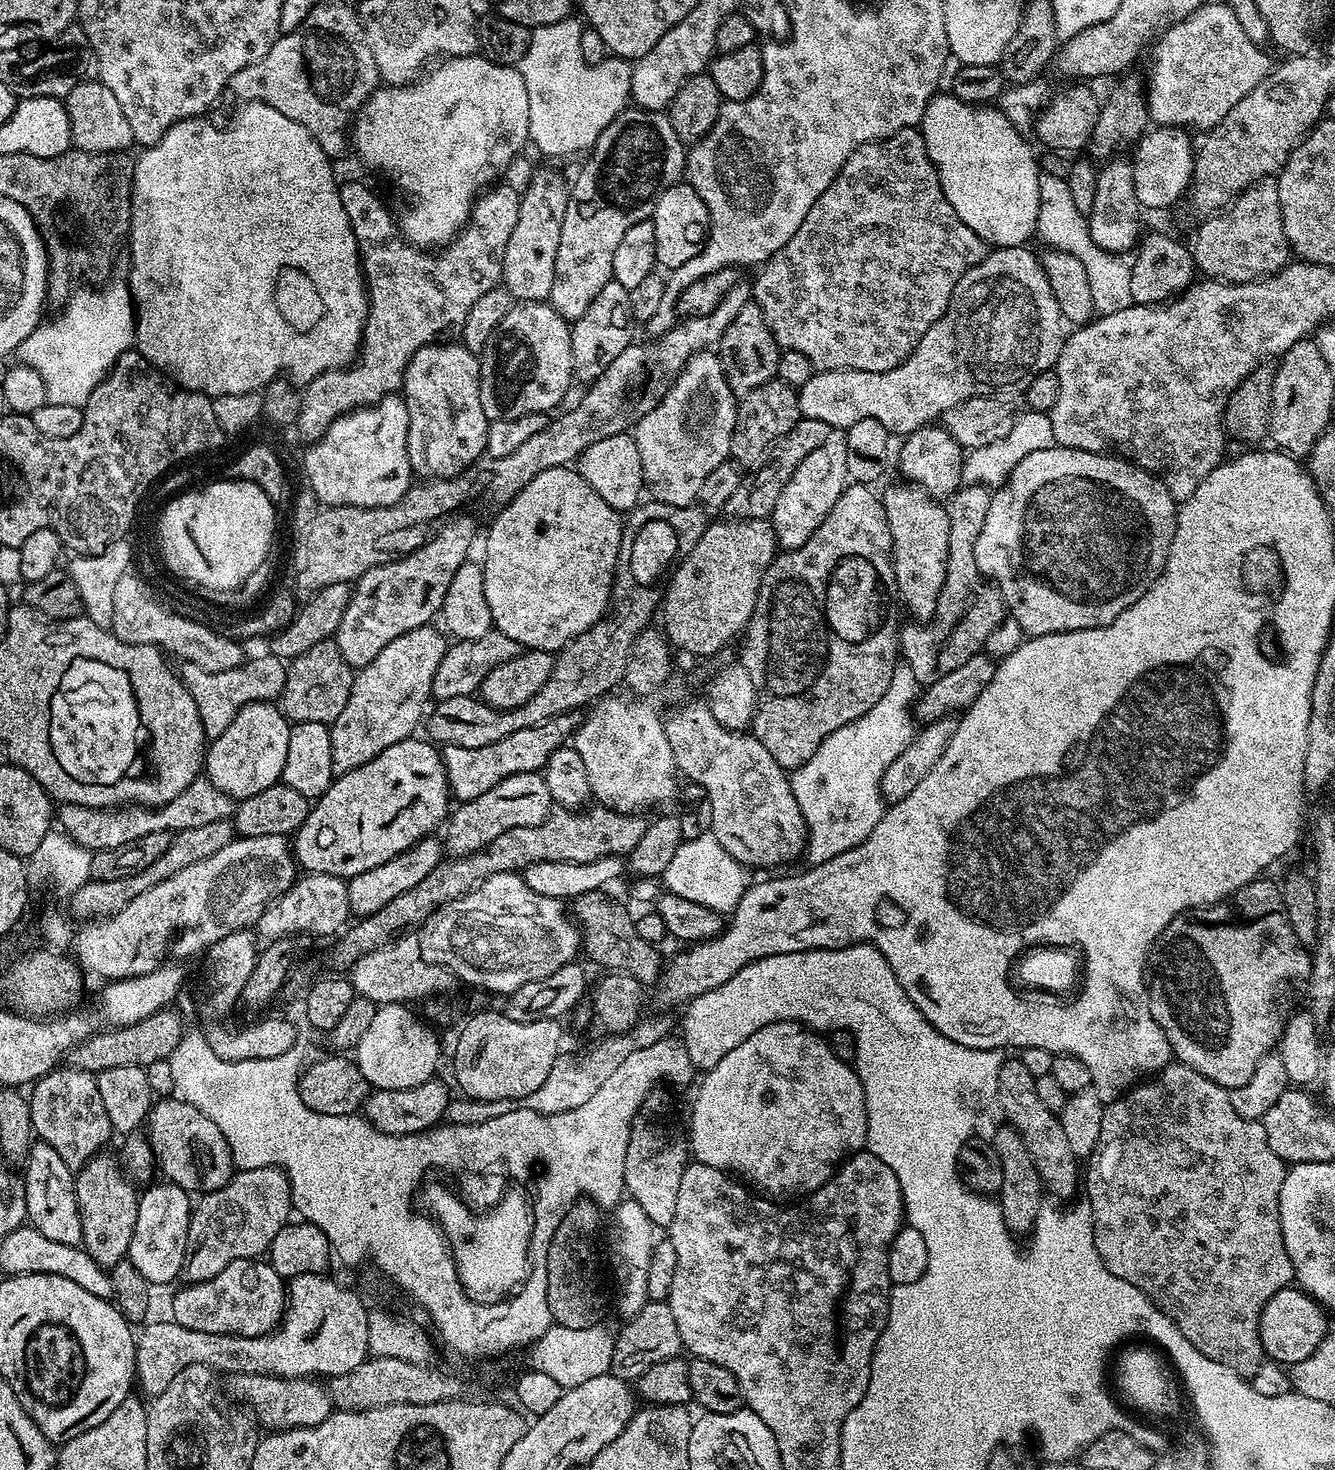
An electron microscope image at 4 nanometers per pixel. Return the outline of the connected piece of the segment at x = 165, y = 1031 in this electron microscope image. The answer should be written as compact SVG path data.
M172 1011L155 1012L150 1014L150 1018L142 1018L142 1022L131 1024L125 1028L97 1031L69 1050L66 1057L67 1067L95 1074L102 1070L110 1070L114 1066L148 1068L150 1062L168 1059L174 1054L178 1042L186 1031L183 1018Z

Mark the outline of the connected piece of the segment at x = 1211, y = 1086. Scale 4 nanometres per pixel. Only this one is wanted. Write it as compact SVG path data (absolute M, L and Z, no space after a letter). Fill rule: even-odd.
M1169 1062L1151 1078L1129 1088L1123 1096L1107 1101L1102 1114L1102 1134L1098 1134L1098 1146L1087 1157L1088 1172L1086 1168L1082 1176L1082 1188L1088 1191L1086 1207L1090 1213L1094 1246L1106 1270L1110 1270L1114 1278L1122 1278L1122 1282L1138 1286L1138 1290L1154 1301L1178 1326L1178 1330L1182 1330L1185 1338L1202 1354L1206 1354L1206 1358L1222 1362L1222 1366L1234 1370L1239 1376L1251 1378L1266 1361L1260 1337L1262 1310L1266 1302L1278 1294L1278 1290L1289 1287L1294 1280L1280 1221L1280 1191L1286 1165L1278 1158L1278 1154L1274 1154L1274 1150L1270 1150L1263 1123L1242 1118L1242 1114L1234 1110L1228 1093L1229 1089L1210 1082L1210 1078L1198 1074L1198 1070L1179 1062Z

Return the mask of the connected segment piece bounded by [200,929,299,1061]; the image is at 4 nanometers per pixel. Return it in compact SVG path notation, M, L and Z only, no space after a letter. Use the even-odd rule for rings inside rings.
M251 929L235 931L226 938L219 939L211 945L204 954L204 990L206 992L200 1012L204 1019L210 1021L203 1036L209 1043L210 1050L223 1061L261 1060L262 1058L276 1058L287 1050L297 1047L298 1030L295 1024L284 1018L264 1018L252 1025L250 1032L236 1034L227 1032L218 1021L227 1016L228 1010L237 1007L246 981L253 973L256 960L259 956L257 935Z

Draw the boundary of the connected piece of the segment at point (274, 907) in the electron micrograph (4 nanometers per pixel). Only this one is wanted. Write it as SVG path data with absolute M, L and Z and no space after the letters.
M317 872L301 875L296 883L290 886L290 890L283 892L277 900L270 901L263 914L257 918L254 928L261 937L264 935L263 939L268 942L297 934L311 934L319 938L328 936L331 932L339 933L349 920L347 883L339 876Z

